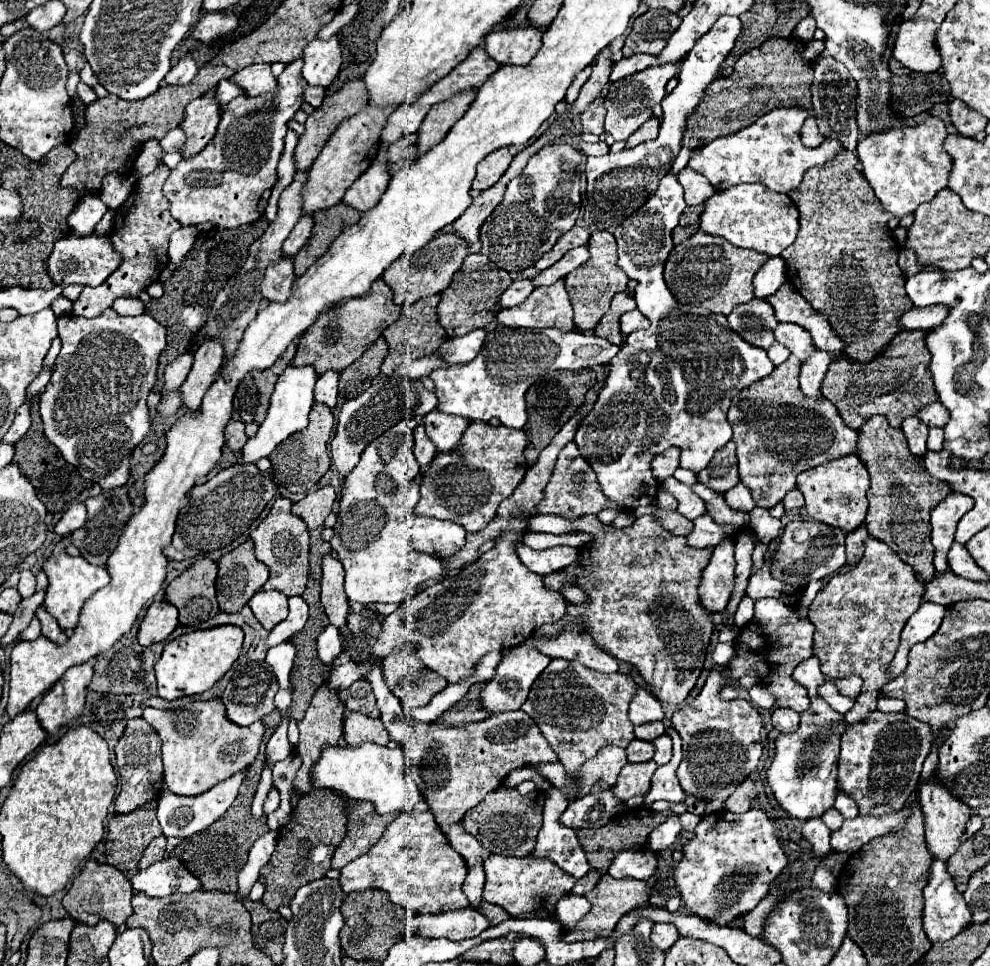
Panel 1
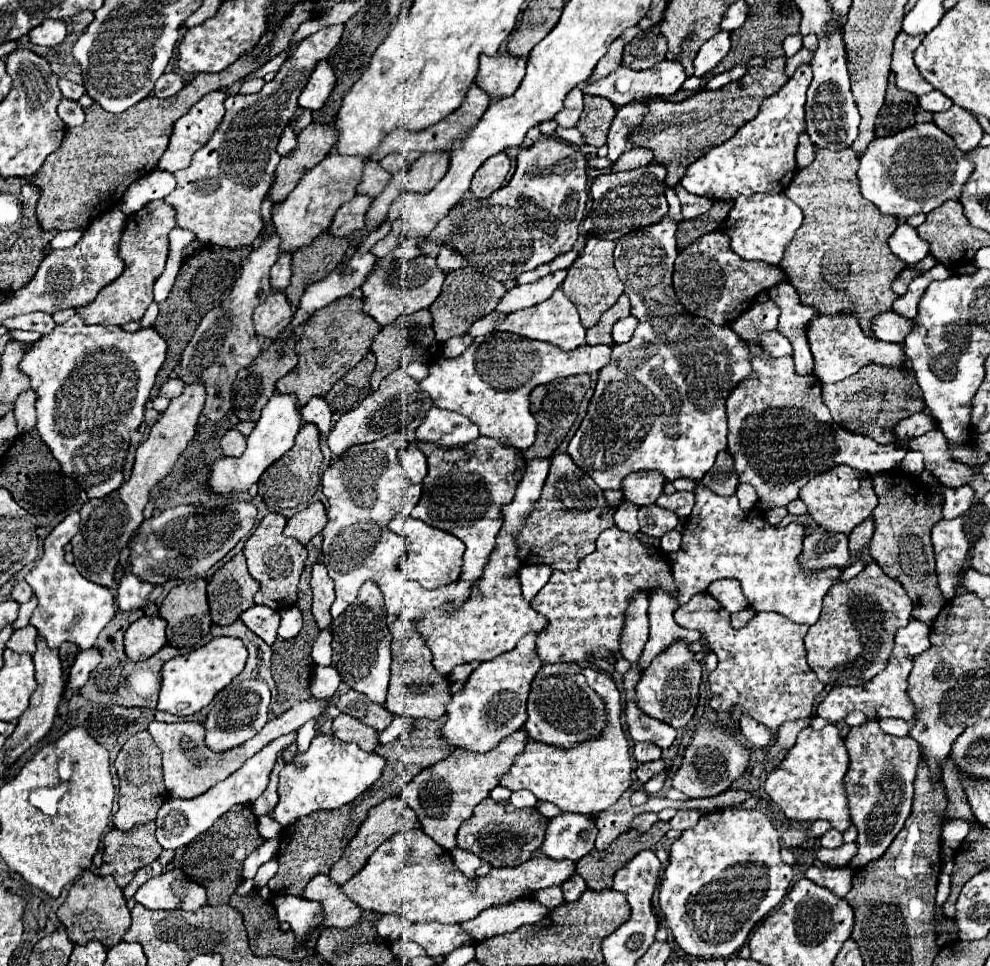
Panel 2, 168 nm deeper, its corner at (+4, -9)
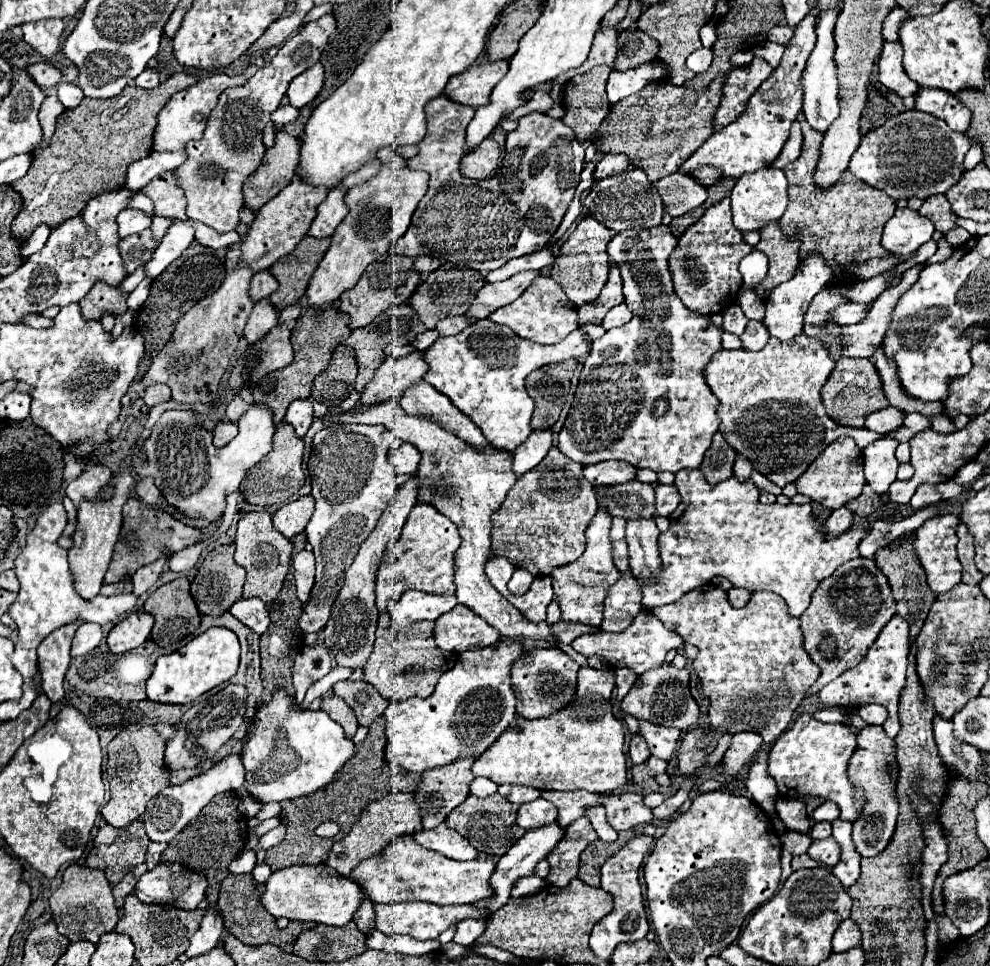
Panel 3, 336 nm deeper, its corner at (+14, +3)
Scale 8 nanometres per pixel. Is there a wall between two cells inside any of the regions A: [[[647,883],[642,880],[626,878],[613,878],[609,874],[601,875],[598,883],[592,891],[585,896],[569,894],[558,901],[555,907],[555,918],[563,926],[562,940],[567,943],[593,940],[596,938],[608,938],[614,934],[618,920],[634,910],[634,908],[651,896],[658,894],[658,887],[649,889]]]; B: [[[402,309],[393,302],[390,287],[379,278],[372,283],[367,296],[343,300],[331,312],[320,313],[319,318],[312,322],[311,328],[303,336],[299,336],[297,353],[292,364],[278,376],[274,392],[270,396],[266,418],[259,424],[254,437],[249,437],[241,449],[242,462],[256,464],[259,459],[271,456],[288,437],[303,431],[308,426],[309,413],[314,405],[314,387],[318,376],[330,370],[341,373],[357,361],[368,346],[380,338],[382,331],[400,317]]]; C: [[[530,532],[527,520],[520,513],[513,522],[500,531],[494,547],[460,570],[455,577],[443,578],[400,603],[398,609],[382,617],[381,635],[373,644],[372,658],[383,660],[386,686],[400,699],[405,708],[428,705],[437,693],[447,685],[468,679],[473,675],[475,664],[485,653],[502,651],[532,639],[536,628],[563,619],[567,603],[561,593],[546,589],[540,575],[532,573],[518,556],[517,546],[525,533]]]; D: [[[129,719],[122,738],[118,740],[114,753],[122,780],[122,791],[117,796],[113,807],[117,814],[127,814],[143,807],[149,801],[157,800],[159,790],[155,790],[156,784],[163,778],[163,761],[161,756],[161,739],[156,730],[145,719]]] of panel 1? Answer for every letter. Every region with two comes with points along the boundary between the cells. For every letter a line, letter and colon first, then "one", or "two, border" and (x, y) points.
A: two, border (585, 896), (590, 906), (588, 912), (572, 927), (563, 928)
B: two, border (291, 365), (310, 365), (316, 371), (317, 376)
C: two, border (382, 659), (398, 645), (408, 642), (413, 646), (416, 655), (448, 684)
D: one

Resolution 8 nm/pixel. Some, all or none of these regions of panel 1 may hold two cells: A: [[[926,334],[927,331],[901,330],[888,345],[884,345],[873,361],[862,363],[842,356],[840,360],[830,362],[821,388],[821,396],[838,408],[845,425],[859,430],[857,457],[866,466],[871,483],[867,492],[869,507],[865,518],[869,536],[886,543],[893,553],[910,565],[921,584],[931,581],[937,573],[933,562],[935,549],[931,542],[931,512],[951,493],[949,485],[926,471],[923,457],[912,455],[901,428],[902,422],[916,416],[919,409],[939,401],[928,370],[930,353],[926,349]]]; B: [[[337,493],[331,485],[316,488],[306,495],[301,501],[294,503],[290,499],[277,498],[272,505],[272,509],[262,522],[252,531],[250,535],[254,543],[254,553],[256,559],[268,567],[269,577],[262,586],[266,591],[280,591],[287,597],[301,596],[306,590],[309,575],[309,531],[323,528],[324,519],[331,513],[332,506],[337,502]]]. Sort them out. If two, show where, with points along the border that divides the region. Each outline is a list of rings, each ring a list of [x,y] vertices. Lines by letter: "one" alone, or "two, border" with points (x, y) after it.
A: two, border (900, 428), (891, 426), (881, 414), (873, 414), (859, 429)
B: two, border (292, 503), (290, 510), (305, 523), (309, 530)

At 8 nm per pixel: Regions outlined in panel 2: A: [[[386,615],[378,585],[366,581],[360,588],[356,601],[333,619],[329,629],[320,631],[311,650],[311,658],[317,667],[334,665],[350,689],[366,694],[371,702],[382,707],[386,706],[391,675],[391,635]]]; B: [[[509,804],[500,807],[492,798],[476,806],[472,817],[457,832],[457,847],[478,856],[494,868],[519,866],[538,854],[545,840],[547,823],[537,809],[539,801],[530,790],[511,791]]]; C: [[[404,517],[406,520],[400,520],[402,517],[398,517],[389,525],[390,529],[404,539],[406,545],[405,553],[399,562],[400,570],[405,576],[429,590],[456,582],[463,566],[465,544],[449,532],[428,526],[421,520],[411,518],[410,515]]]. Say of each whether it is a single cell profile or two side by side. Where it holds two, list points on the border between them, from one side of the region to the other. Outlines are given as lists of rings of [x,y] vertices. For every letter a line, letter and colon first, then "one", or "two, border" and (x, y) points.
A: two, border (329, 629), (332, 637), (330, 643), (332, 651), (331, 664)
B: two, border (509, 804), (511, 803), (516, 807), (536, 807)
C: one

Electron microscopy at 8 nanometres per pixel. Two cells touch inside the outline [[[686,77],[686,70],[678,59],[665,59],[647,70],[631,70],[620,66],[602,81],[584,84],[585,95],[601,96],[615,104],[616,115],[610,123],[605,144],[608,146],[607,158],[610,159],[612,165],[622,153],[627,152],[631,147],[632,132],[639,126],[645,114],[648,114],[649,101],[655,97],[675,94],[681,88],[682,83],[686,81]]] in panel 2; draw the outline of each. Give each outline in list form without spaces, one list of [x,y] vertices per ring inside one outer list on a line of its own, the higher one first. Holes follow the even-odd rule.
[[[665,59],[652,68],[647,70],[631,70],[625,66],[620,66],[613,73],[599,82],[587,83],[583,86],[584,94],[601,96],[615,104],[615,107],[625,106],[637,99],[653,99],[655,97],[664,97],[675,94],[682,83],[686,81],[686,70],[678,59]]]
[[[637,99],[625,106],[616,107],[616,115],[610,123],[605,144],[608,146],[607,158],[612,165],[631,147],[632,132],[639,126],[645,114],[648,114],[649,101],[649,99]]]

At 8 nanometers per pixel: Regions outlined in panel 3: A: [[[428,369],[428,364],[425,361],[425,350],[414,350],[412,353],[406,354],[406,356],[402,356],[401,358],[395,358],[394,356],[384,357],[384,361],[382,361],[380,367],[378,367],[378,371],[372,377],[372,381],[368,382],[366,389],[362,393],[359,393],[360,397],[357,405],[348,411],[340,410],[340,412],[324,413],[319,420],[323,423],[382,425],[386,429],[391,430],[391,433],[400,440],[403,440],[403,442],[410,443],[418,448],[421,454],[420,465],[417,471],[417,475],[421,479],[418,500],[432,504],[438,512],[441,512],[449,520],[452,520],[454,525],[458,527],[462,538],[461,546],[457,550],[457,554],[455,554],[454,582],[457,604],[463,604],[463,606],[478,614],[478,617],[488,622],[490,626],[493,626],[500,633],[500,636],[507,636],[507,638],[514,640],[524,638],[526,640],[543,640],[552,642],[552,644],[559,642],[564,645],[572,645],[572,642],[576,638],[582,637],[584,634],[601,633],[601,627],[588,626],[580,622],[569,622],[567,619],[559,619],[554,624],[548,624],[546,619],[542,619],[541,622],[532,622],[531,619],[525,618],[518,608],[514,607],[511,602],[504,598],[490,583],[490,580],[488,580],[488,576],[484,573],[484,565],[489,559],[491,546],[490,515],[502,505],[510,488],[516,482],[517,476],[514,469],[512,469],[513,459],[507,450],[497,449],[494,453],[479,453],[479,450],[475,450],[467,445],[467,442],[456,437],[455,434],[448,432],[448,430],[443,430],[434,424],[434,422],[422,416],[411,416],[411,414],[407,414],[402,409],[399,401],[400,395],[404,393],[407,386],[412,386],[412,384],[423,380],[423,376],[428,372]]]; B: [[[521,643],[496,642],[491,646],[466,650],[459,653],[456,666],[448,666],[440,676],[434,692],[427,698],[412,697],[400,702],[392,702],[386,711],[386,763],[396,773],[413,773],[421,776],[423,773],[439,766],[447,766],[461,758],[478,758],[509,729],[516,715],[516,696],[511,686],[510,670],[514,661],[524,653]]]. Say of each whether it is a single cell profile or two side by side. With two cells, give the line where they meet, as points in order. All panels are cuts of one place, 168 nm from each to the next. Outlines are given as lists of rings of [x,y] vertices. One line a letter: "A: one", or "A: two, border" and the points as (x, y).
A: two, border (398, 399), (390, 398), (374, 402), (357, 403)
B: one

